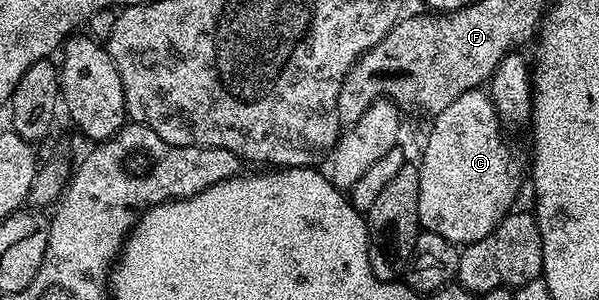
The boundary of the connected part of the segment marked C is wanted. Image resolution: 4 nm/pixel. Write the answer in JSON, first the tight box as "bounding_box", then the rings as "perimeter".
{"bounding_box":[418,89,524,244],"perimeter":[[[485,89],[464,92],[433,122],[418,166],[419,227],[455,244],[484,240],[515,209],[522,178],[524,182],[524,166],[506,143],[503,124]]]}

